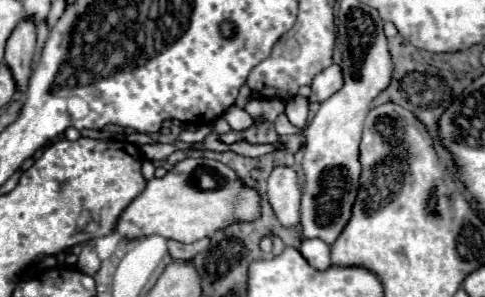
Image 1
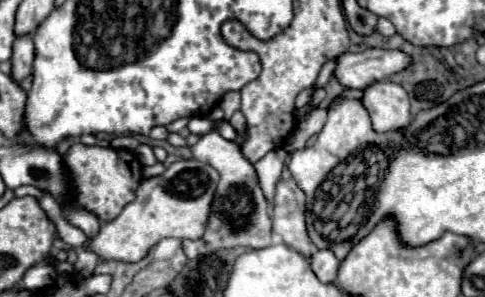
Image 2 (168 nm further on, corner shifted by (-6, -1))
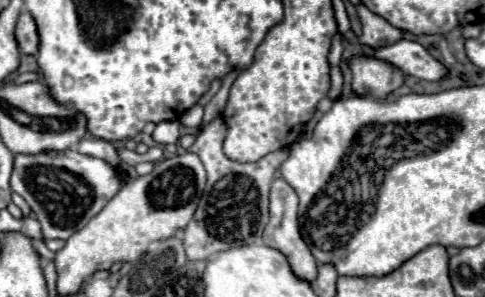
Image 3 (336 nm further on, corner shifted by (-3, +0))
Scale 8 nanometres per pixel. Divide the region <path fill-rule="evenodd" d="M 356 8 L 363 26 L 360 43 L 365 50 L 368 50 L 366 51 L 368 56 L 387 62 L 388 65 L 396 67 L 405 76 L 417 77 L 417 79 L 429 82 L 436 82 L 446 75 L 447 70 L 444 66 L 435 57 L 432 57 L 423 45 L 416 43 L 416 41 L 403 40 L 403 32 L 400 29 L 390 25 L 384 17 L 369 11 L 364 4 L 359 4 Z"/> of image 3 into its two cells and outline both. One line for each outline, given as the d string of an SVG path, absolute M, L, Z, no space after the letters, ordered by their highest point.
M364 4L356 6L363 33L360 36L360 43L365 50L371 51L379 47L392 45L403 38L403 32L396 29L380 15L372 13Z
M401 39L392 45L366 51L366 53L370 57L396 67L405 76L417 77L429 82L436 82L447 73L444 66L416 41Z

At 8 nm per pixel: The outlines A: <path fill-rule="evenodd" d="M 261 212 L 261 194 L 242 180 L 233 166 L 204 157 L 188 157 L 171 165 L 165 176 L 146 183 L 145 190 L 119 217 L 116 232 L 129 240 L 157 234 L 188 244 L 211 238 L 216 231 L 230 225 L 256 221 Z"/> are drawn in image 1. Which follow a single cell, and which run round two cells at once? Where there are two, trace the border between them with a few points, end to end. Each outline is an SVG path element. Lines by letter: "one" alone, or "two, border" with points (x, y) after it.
A: one

